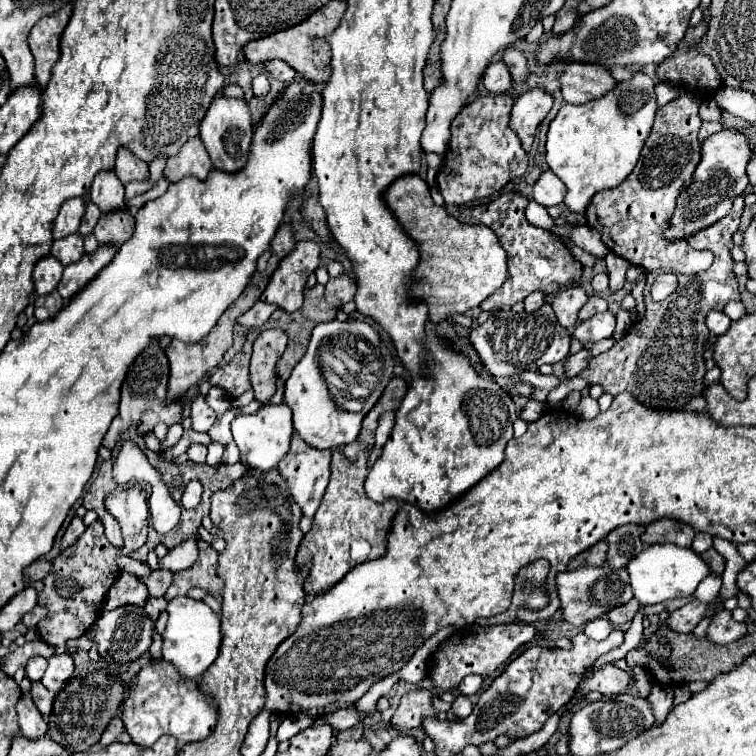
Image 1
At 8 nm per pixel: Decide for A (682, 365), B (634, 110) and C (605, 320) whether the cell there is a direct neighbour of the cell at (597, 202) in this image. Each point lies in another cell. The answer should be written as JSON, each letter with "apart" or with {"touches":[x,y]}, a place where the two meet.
{"A":{"touches":[700,271]},"B":{"touches":[632,169]},"C":"apart"}

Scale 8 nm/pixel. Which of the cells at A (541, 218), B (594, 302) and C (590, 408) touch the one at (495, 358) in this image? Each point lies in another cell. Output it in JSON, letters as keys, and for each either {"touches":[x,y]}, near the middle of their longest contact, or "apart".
{"A":"apart","B":"apart","C":"apart"}

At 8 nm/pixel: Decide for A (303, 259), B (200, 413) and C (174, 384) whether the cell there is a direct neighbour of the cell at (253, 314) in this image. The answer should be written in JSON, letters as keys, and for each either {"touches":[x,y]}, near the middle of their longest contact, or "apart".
{"A":{"touches":[269,302]},"B":"apart","C":{"touches":[245,312]}}

